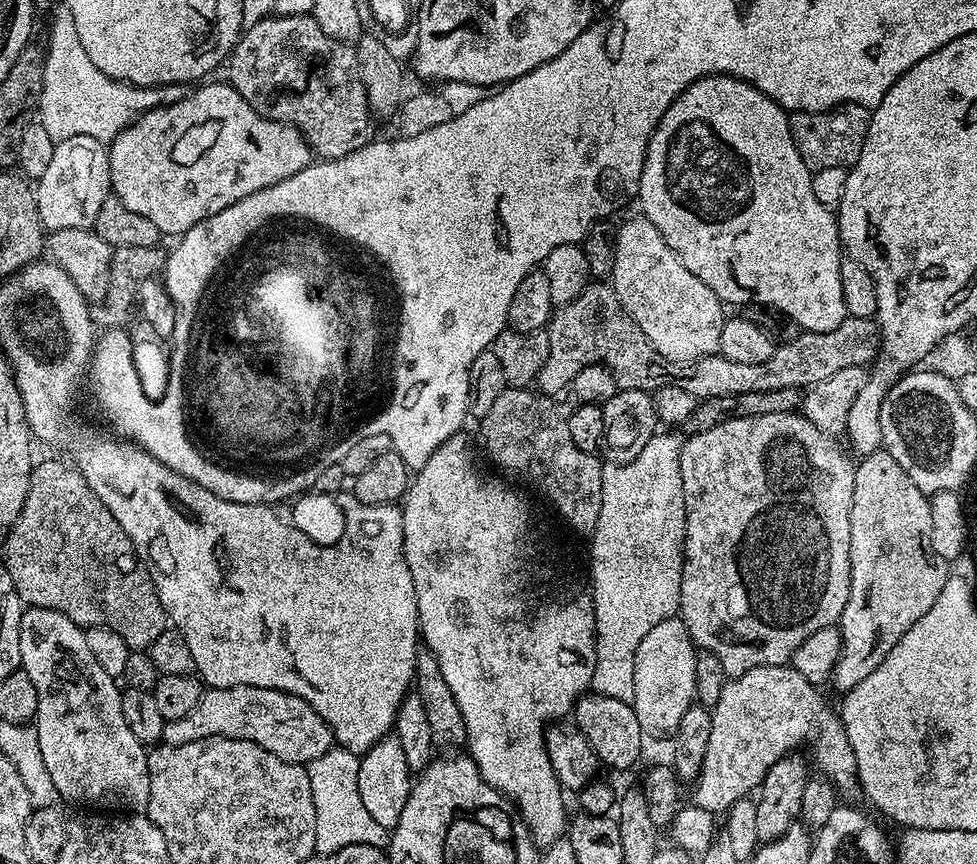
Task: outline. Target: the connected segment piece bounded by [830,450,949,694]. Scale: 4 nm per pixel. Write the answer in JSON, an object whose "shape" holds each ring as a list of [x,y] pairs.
{"shape":[[[871,452],[856,464],[854,474],[854,502],[850,510],[850,594],[842,610],[838,627],[842,634],[842,650],[832,671],[831,683],[836,683],[840,694],[851,691],[872,673],[894,650],[896,643],[938,602],[942,586],[946,586],[949,574],[949,561],[943,560],[930,542],[930,499],[889,452]]]}

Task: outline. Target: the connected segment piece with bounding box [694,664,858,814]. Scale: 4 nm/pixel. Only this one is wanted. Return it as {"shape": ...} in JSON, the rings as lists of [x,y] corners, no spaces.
{"shape":[[[763,664],[740,676],[733,676],[725,683],[722,698],[711,708],[713,726],[710,729],[709,746],[706,747],[705,762],[701,766],[700,776],[694,781],[696,796],[694,803],[713,814],[727,813],[736,800],[743,800],[755,793],[766,778],[766,774],[779,760],[785,759],[795,748],[803,744],[812,747],[811,763],[816,763],[815,771],[841,793],[857,791],[856,759],[854,746],[846,734],[844,724],[835,711],[828,709],[821,689],[815,684],[806,682],[798,670],[788,664]]]}

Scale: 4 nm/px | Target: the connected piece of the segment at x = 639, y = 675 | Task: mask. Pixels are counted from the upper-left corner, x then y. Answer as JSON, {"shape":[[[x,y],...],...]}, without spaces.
{"shape":[[[673,618],[658,622],[642,642],[638,642],[638,650],[634,654],[634,698],[630,701],[634,714],[638,714],[638,722],[642,726],[645,737],[671,737],[682,721],[682,716],[693,706],[696,700],[696,683],[694,682],[694,666],[696,665],[697,647],[692,643],[683,619]]]}

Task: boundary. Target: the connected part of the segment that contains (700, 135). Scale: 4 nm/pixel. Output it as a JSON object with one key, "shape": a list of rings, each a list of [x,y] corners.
{"shape":[[[704,76],[701,80],[694,81],[694,83],[672,103],[670,110],[666,110],[666,114],[662,114],[662,118],[658,122],[654,134],[648,139],[648,149],[646,150],[646,158],[642,166],[642,178],[640,179],[640,190],[638,193],[638,201],[640,200],[639,211],[656,227],[658,234],[662,234],[666,246],[670,246],[670,250],[674,250],[674,254],[682,262],[682,266],[686,266],[686,270],[690,270],[690,274],[694,274],[694,278],[702,278],[702,282],[706,282],[706,286],[710,286],[710,290],[714,290],[714,294],[725,305],[756,304],[752,306],[763,306],[765,309],[775,310],[779,312],[781,316],[798,322],[800,329],[805,332],[825,332],[826,330],[834,330],[838,326],[842,326],[842,322],[848,316],[846,302],[842,298],[842,274],[840,273],[842,245],[840,243],[840,226],[837,217],[834,215],[833,209],[822,206],[822,202],[818,202],[818,198],[814,198],[812,171],[806,166],[806,162],[802,162],[802,154],[798,154],[798,146],[794,146],[794,138],[790,134],[788,117],[789,113],[781,108],[780,105],[773,102],[766,94],[762,94],[762,90],[758,90],[755,86],[749,84],[747,80],[739,80],[737,76]]]}

